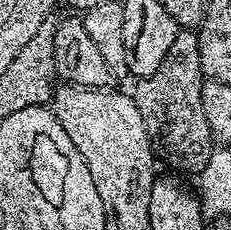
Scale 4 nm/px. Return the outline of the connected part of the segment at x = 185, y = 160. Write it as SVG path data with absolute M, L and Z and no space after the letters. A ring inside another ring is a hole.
M179 29L175 33L175 41L171 41L171 49L167 49L167 57L163 57L163 65L147 78L137 79L137 88L131 91L139 117L143 117L154 156L177 173L201 172L215 149L213 134L203 114L202 82L196 30Z

